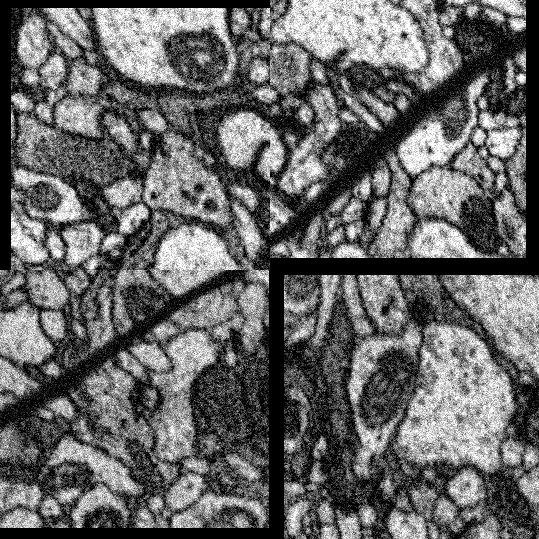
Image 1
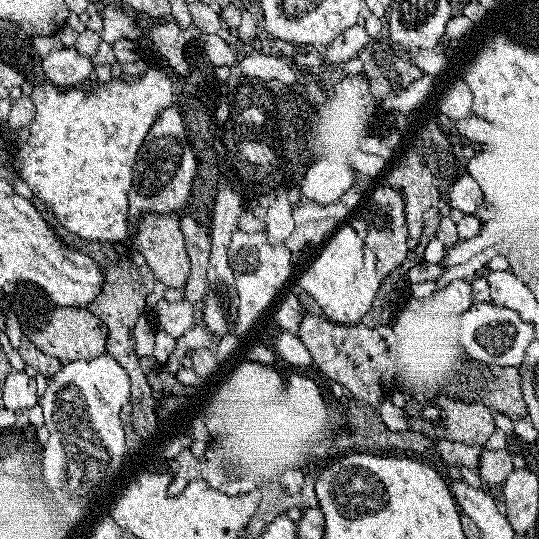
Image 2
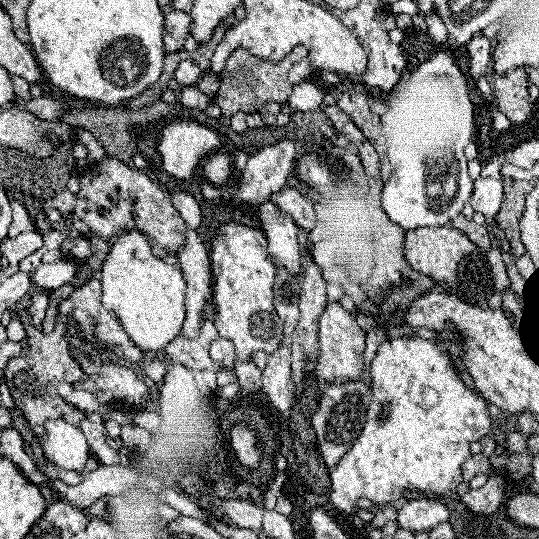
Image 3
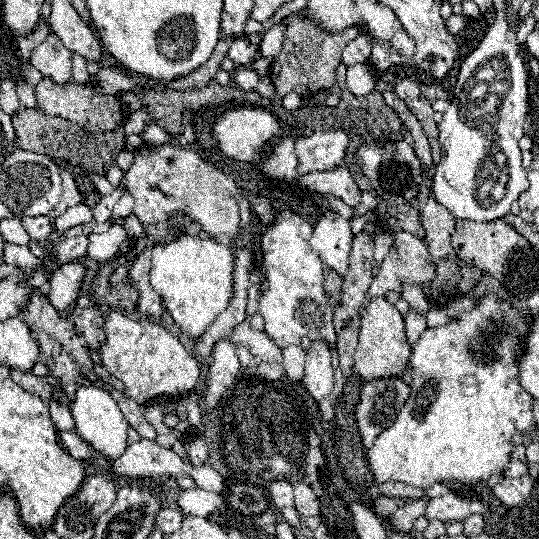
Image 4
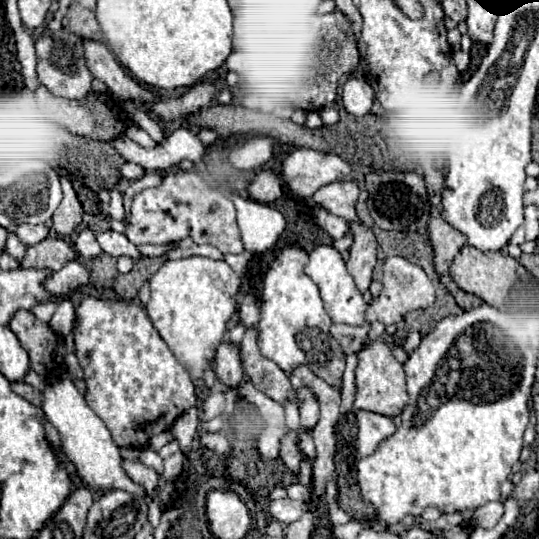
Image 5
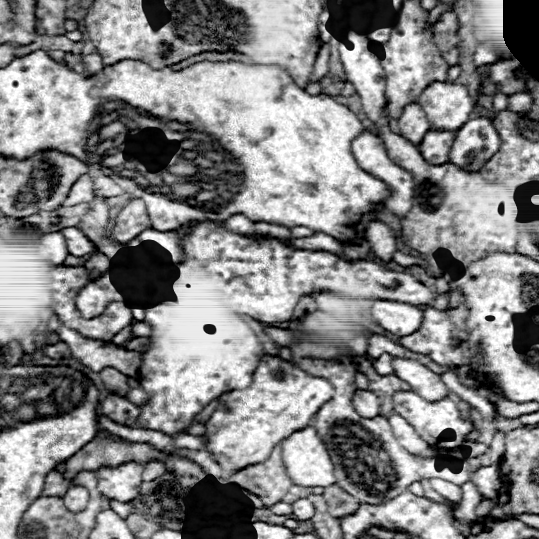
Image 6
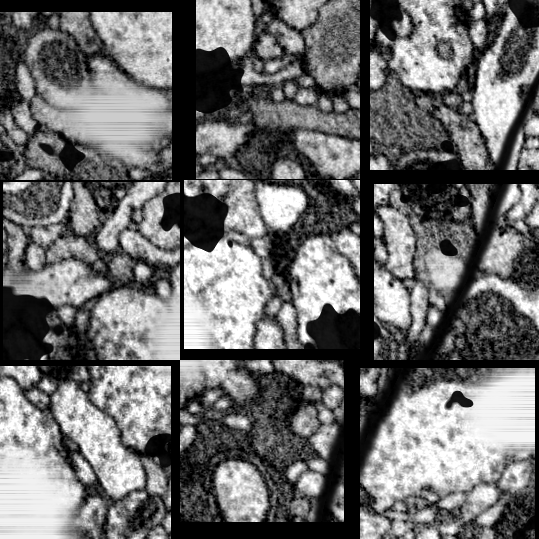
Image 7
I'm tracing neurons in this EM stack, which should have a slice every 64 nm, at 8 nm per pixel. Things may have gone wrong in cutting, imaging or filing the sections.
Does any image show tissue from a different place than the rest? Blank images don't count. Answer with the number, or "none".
6

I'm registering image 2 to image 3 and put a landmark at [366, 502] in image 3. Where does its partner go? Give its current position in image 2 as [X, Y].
[129, 78]

